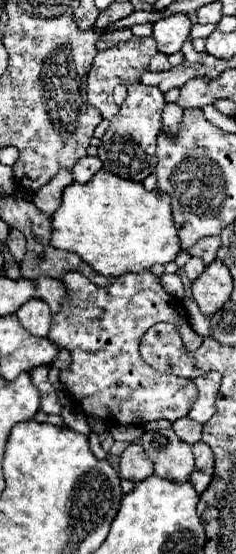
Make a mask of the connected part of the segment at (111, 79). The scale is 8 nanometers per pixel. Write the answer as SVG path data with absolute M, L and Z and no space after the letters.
M132 36L128 42L124 42L124 44L118 44L118 46L114 46L114 48L110 48L110 50L104 50L104 52L98 52L96 54L96 58L94 58L94 62L92 62L92 68L90 68L90 72L88 72L88 102L92 104L92 106L96 106L100 112L102 112L102 116L106 118L106 120L112 120L114 116L116 116L116 112L118 112L118 106L116 106L116 102L112 100L112 92L114 92L114 88L118 86L118 84L132 84L132 82L138 82L140 80L140 74L142 72L146 72L146 66L148 66L148 62L150 62L150 58L156 54L158 50L156 50L156 42L154 42L154 38L152 36L148 36L148 38L136 38L136 36Z

